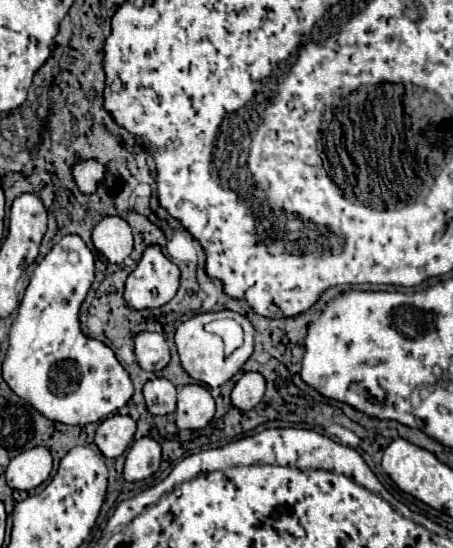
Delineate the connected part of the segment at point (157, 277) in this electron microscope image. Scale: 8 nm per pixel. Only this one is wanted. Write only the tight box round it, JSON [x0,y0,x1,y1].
[124,246,178,310]

